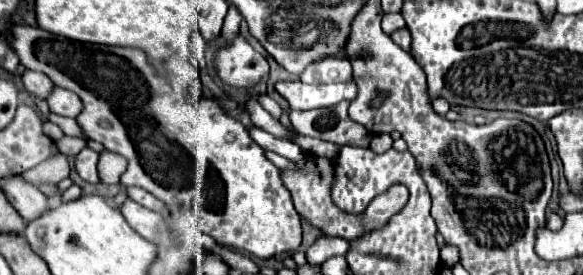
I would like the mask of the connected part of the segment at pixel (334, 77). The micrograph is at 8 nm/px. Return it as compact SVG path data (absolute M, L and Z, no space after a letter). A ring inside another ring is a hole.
M325 57L317 63L311 63L299 79L303 83L333 83L333 81L347 81L353 75L351 63L347 59Z

